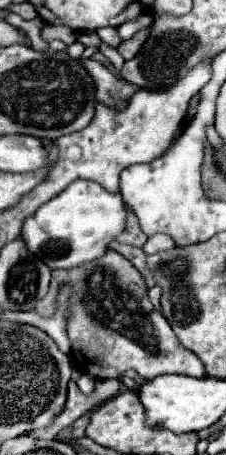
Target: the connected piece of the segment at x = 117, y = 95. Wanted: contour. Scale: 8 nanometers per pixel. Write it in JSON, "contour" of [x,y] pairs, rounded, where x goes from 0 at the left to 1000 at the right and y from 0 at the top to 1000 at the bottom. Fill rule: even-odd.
{"contour":[[[350,130],[358,143],[376,143],[394,169],[412,169],[412,187],[429,196],[429,222],[456,222],[482,235],[544,235],[580,204],[597,204],[615,191],[535,178],[491,156],[473,156],[438,134],[412,130]]]}

